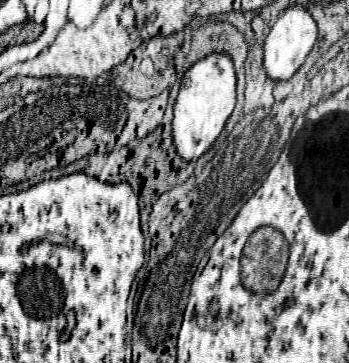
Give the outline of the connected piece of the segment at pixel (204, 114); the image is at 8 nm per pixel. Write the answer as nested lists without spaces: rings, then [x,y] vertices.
[[[223,52],[205,56],[185,72],[173,116],[173,142],[183,160],[197,160],[213,146],[235,108],[235,84],[233,60]]]

